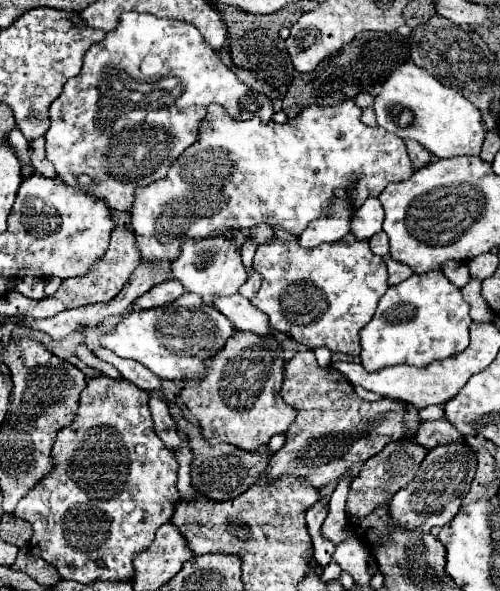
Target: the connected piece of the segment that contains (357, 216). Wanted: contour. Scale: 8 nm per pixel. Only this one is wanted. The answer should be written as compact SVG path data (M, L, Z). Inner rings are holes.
M366 199L364 205L354 213L352 219L352 233L358 239L372 237L382 231L382 221L384 221L384 209L378 199Z

